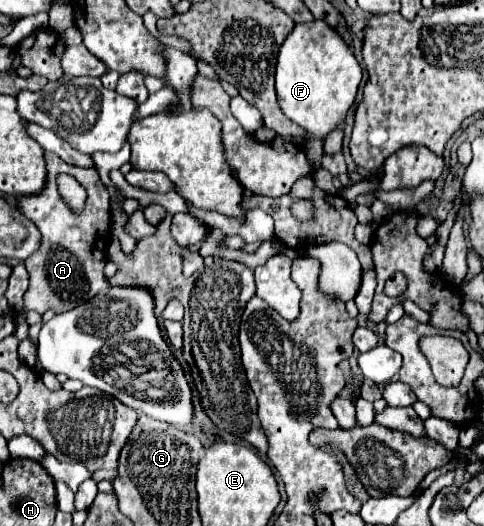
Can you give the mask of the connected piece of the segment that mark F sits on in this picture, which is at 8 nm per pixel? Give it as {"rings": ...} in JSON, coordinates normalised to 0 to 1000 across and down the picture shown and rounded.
{"rings":[[[667,40],[618,44],[581,86],[568,131],[568,169],[581,211],[630,249],[630,264],[671,264],[713,234],[733,196],[746,124],[725,89]]]}

